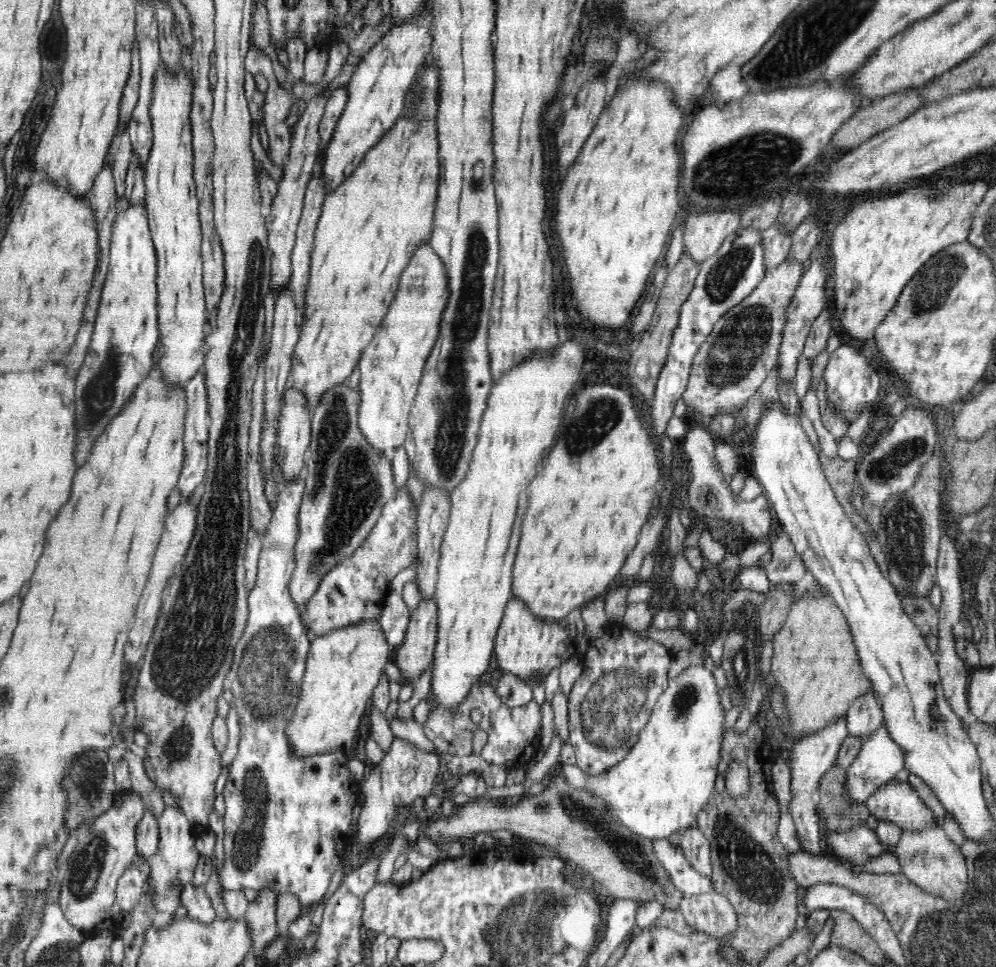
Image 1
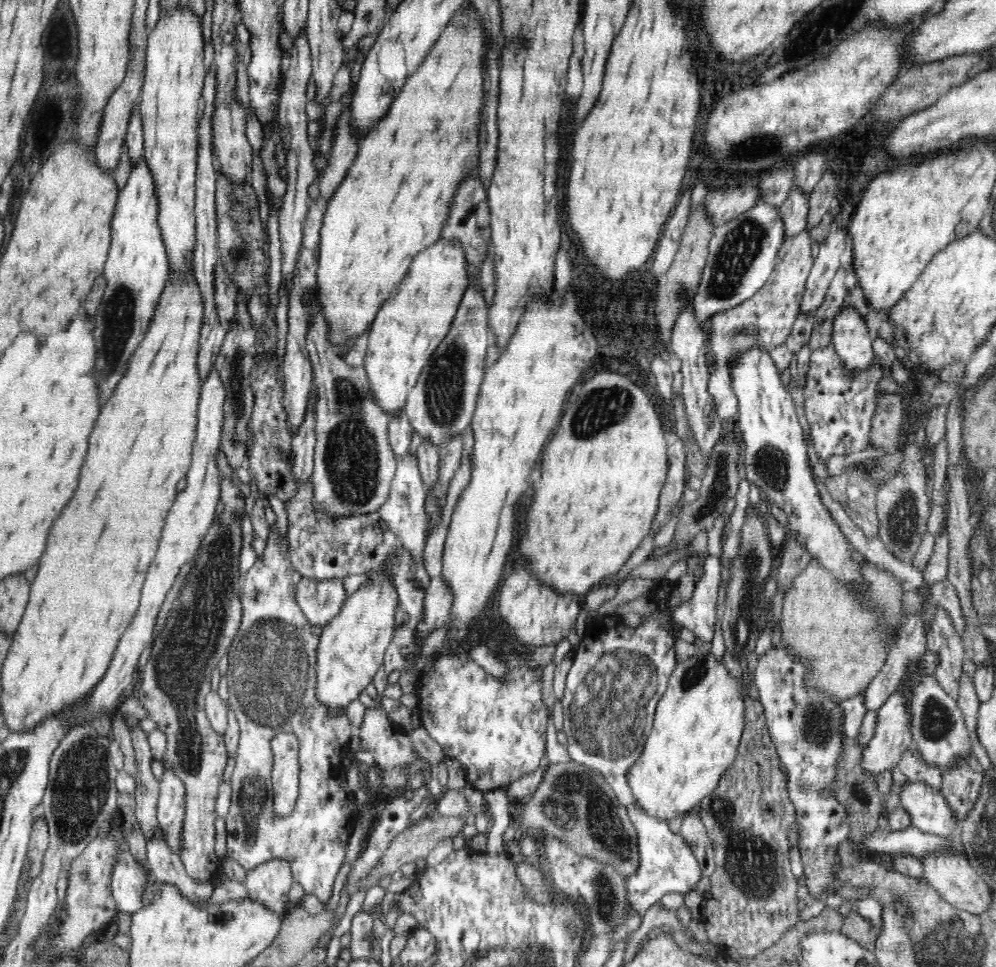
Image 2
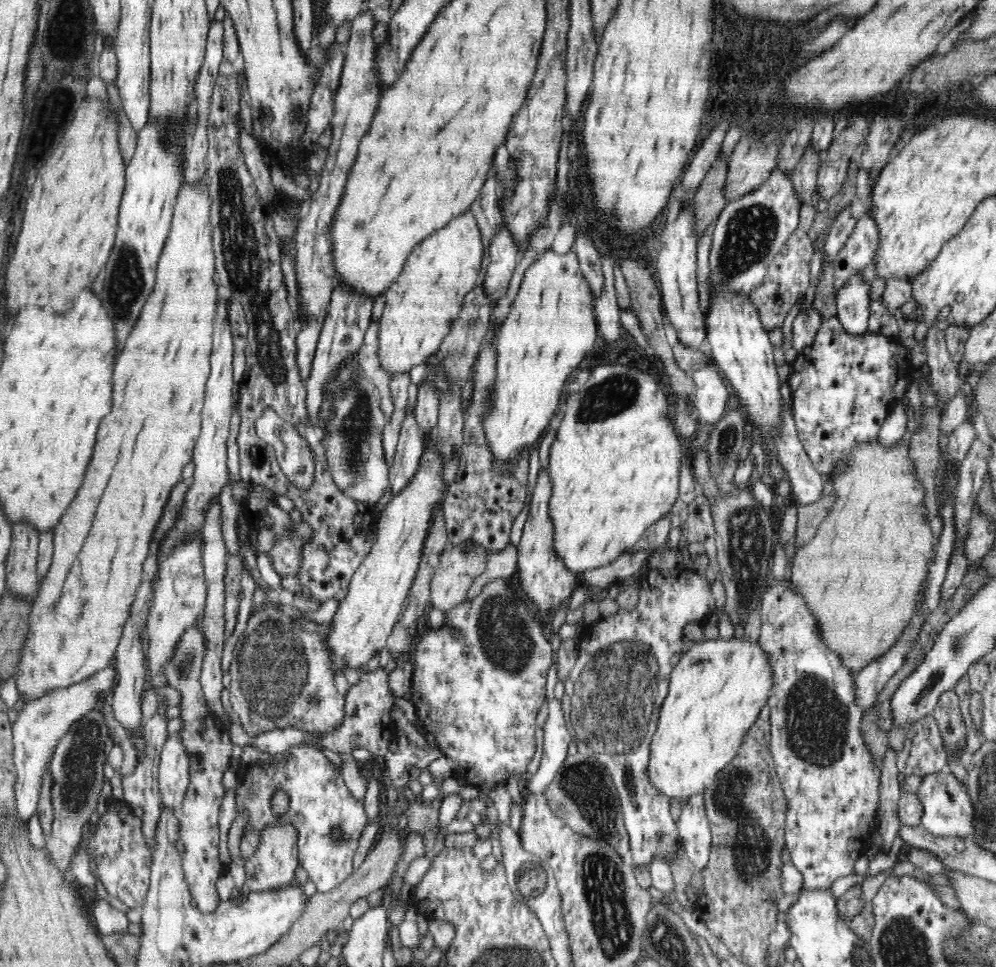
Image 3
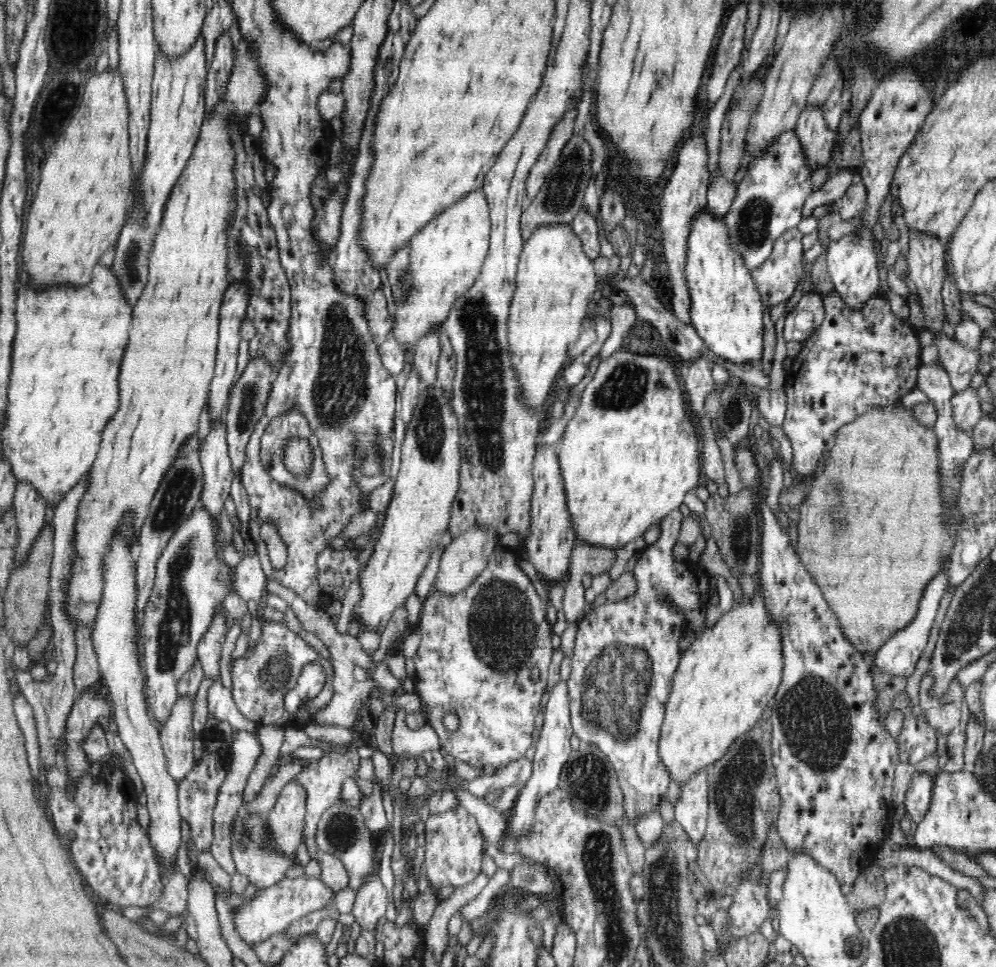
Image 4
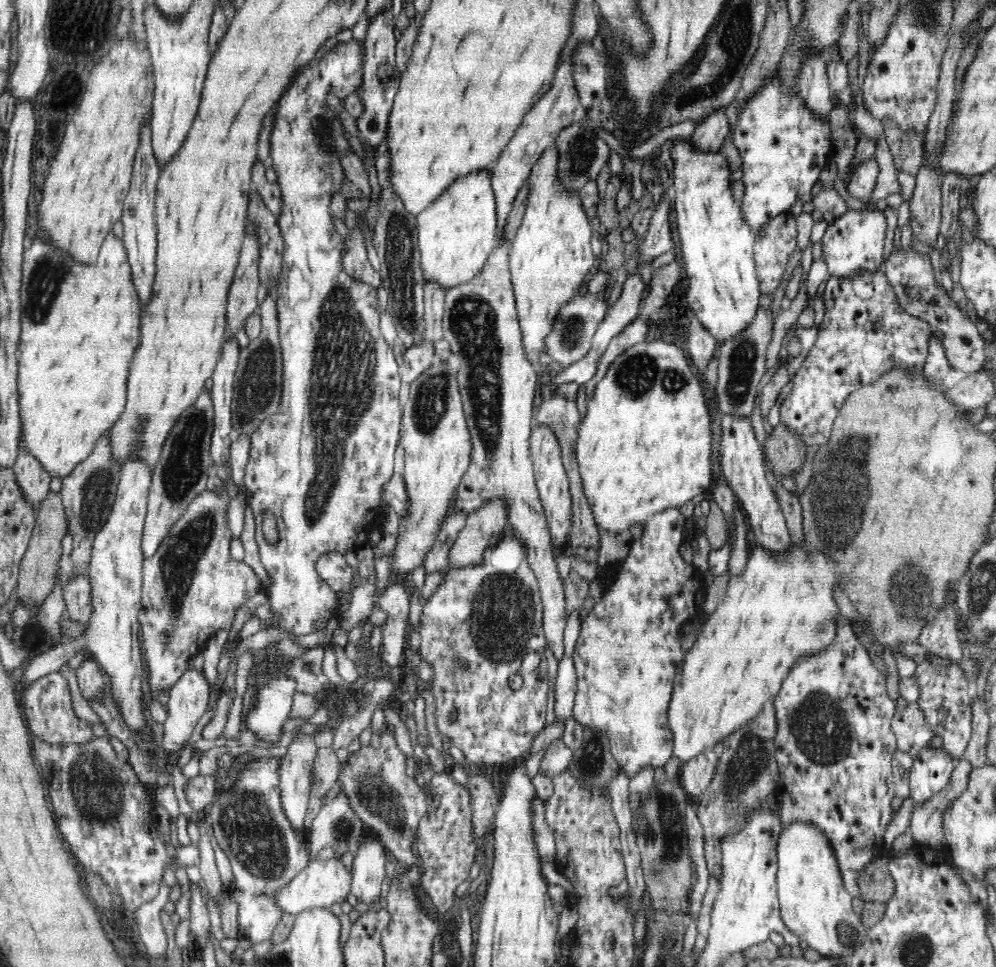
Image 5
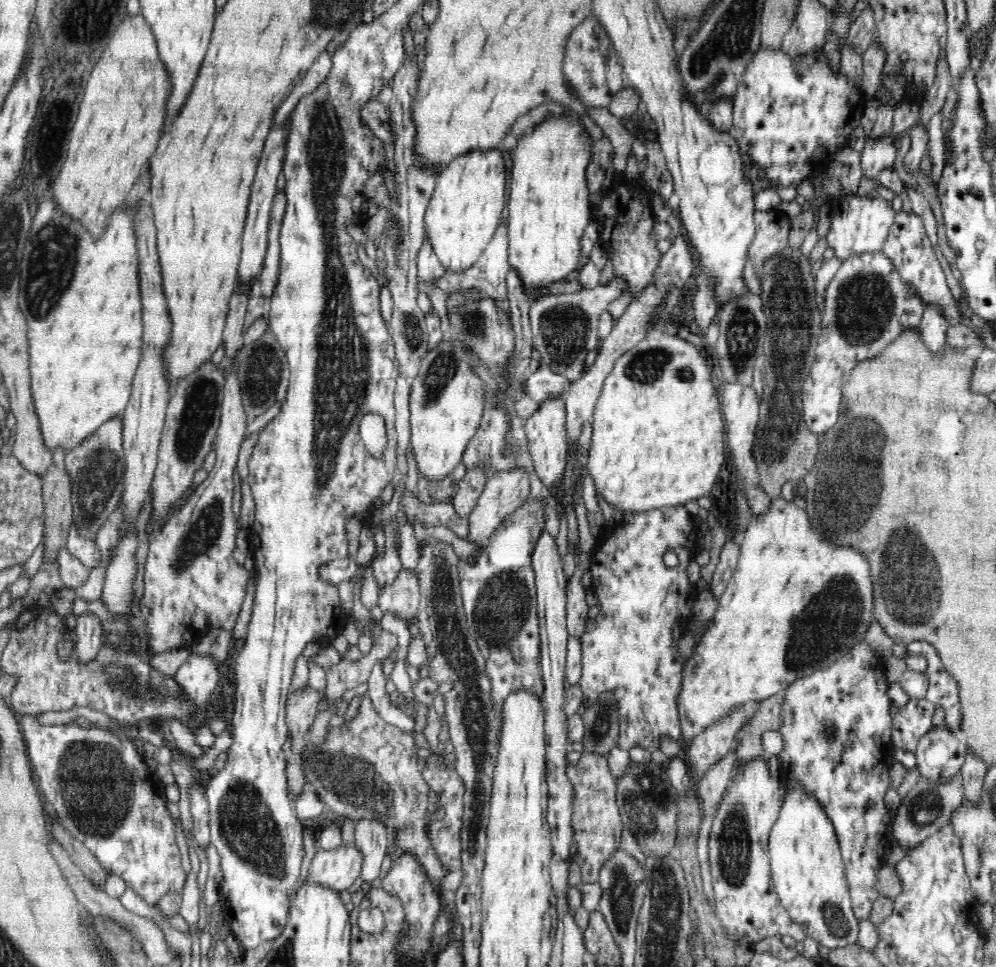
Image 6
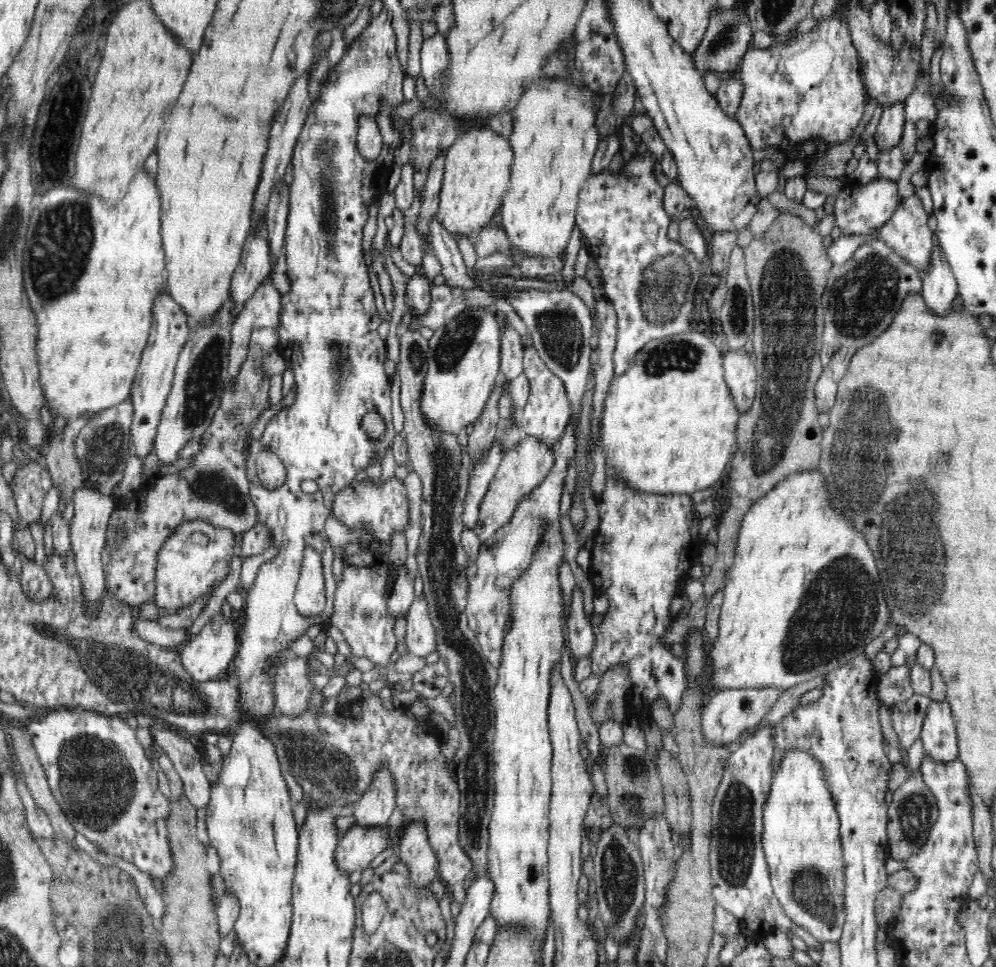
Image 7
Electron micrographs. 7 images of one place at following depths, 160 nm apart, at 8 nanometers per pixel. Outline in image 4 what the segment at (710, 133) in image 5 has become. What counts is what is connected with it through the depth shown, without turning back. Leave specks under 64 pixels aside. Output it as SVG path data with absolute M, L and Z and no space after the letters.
M691 136L677 152L676 164L664 188L660 205L660 230L662 231L662 248L665 263L668 267L669 279L672 282L671 306L672 312L686 323L691 323L690 293L686 280L685 266L687 257L687 238L691 222L707 202L707 188L709 187L708 148L703 136Z

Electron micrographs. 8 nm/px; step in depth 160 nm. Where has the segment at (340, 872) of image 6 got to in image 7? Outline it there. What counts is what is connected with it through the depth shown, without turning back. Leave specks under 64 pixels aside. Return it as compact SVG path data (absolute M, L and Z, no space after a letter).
M387 825L382 827L351 826L339 840L334 859L344 873L362 872L388 845Z

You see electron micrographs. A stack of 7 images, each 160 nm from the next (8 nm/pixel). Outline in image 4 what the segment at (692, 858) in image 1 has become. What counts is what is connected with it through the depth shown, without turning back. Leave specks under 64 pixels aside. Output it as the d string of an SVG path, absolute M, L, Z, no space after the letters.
M709 769L696 772L681 787L680 796L675 808L675 820L688 833L691 852L695 853L699 842L706 832L708 818L708 778Z

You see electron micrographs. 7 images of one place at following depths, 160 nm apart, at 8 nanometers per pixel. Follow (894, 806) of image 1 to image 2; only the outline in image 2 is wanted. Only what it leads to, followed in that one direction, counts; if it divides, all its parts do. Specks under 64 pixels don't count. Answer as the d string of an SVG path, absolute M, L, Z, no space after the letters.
M920 781L906 782L900 793L900 804L910 815L910 824L925 833L948 837L959 825L958 817L946 797Z

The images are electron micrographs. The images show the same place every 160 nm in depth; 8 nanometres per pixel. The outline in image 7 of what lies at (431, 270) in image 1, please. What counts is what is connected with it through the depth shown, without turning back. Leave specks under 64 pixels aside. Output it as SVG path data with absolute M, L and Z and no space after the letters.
M490 126L472 127L460 133L445 154L436 214L450 235L461 234L469 239L470 233L477 233L492 220L508 190L512 162L513 149L509 140Z

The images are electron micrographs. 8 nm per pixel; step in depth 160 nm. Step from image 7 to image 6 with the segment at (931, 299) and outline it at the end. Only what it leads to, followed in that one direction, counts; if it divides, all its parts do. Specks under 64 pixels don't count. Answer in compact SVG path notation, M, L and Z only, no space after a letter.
M923 305L924 312L918 326L920 335L924 339L924 346L932 353L943 353L946 344L946 330L948 330L948 319L940 311L938 305Z

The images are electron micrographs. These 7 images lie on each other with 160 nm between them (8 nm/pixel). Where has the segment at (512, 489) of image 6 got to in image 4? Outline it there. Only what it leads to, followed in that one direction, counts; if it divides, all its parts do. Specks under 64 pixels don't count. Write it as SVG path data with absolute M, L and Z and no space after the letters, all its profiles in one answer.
M475 526L459 537L454 537L442 552L433 590L440 591L444 595L457 595L459 592L464 592L488 565L488 557L498 544L499 537L496 535L485 526Z

